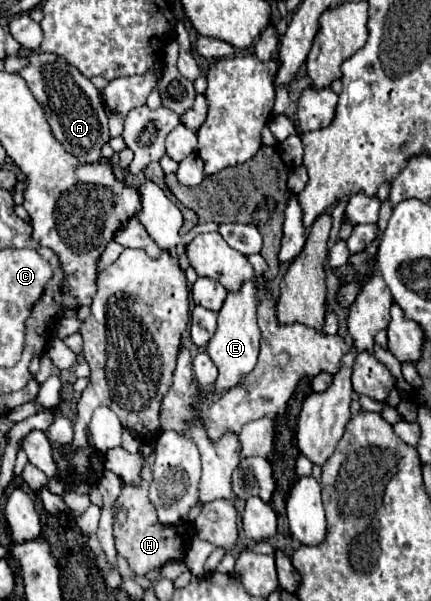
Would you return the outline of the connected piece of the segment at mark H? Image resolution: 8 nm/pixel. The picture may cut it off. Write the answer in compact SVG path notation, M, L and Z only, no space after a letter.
M144 463L142 473L140 473L140 483L138 485L124 485L120 497L116 499L116 509L126 511L126 521L114 525L114 541L116 541L116 551L124 555L130 563L130 567L138 575L146 575L154 567L162 567L168 561L182 561L190 543L190 537L194 535L194 527L190 521L182 521L178 525L164 525L158 519L156 507L150 503L148 497L148 487L152 483L152 469L148 463Z

